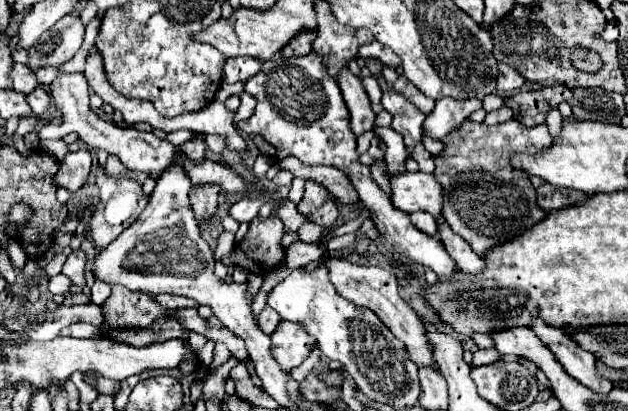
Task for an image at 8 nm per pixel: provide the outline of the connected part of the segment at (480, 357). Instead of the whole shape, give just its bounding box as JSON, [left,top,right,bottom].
[473,347,501,365]

